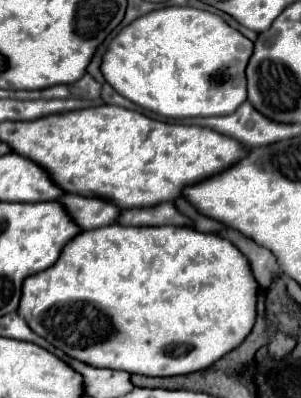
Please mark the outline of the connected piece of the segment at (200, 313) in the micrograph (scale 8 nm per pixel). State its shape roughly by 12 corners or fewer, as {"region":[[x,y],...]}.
{"region":[[109,225],[17,313],[87,365],[203,371],[255,325],[229,239]]}

